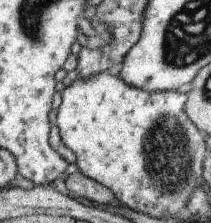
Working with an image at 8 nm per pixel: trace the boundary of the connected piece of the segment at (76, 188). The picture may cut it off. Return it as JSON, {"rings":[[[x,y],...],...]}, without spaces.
{"rings":[[[78,171],[71,175],[65,175],[63,180],[68,194],[73,199],[85,199],[88,202],[94,202],[95,206],[96,204],[122,206],[109,188],[81,176]]]}

